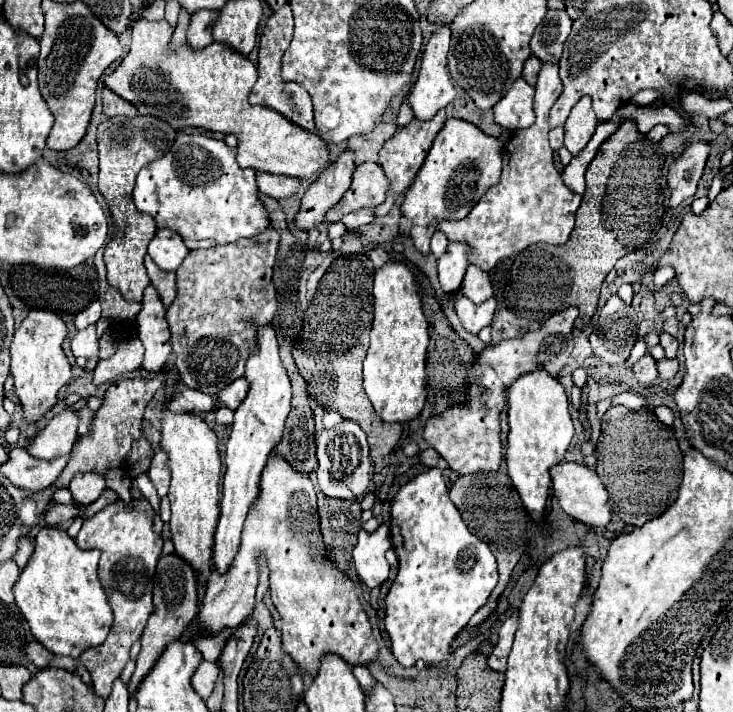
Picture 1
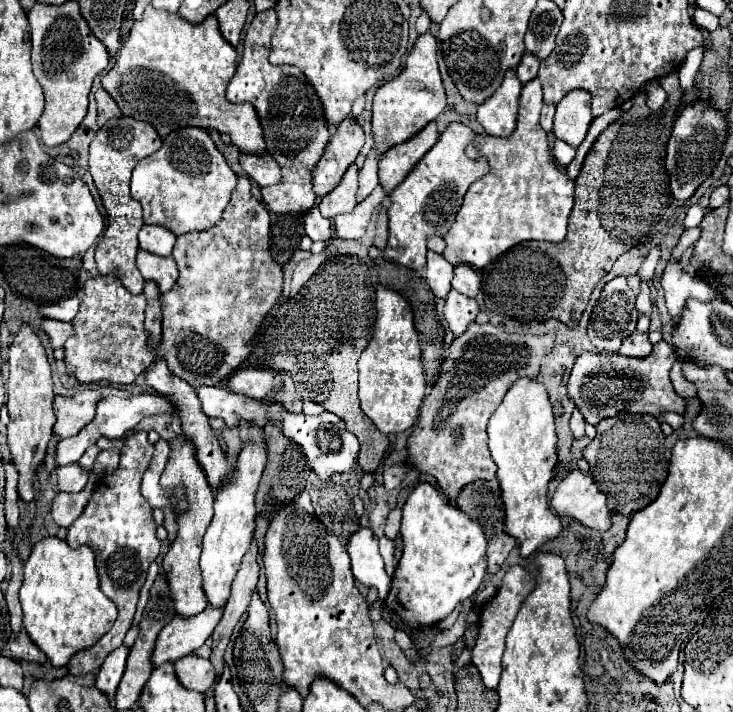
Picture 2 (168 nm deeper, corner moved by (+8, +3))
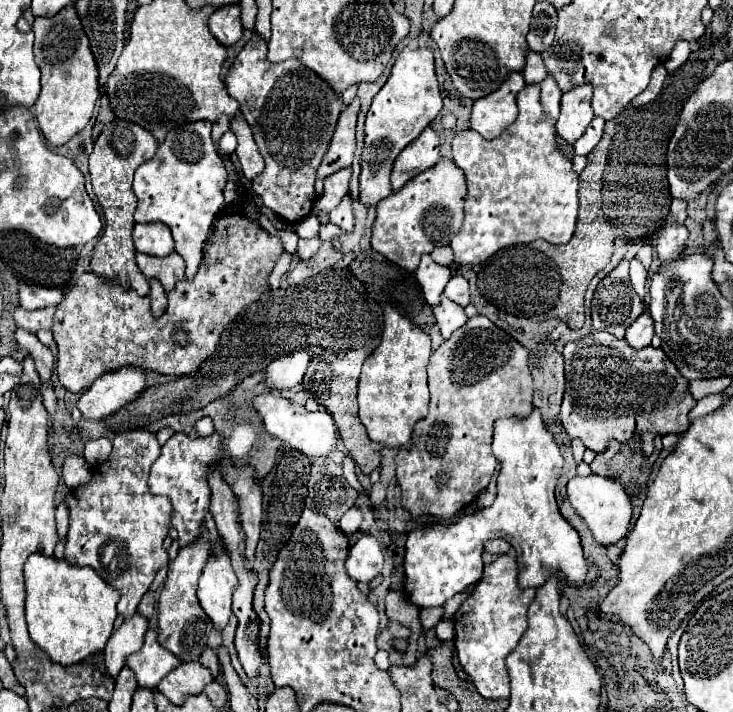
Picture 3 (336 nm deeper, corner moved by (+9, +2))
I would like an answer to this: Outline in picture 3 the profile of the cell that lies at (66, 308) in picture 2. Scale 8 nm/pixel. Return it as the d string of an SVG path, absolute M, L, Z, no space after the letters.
M19 284L19 296L21 296L21 308L25 308L25 310L57 306L63 300L63 292L57 288L27 286L27 284Z

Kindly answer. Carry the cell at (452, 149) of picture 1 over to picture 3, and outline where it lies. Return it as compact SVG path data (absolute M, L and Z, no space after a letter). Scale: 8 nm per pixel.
M441 158L441 162L437 162L433 168L421 172L401 190L377 204L371 248L397 266L415 272L423 254L431 252L435 246L447 246L449 240L459 232L465 194L467 190L463 170L455 166L453 158Z

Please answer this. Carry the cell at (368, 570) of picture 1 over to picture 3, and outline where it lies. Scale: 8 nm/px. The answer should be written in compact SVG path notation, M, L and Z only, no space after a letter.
M363 534L351 546L345 568L355 582L369 582L381 572L383 552L375 534Z

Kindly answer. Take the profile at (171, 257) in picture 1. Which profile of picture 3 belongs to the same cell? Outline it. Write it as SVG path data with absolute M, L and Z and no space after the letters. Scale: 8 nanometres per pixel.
M161 222L151 224L135 224L133 240L137 252L149 256L169 256L175 250L175 242L171 238L171 228Z

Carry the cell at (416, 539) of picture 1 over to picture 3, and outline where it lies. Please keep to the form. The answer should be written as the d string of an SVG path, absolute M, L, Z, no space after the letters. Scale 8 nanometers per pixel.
M537 408L527 418L501 418L495 422L491 450L501 464L495 502L455 524L425 524L407 534L405 546L405 586L403 592L417 608L443 606L467 586L479 582L484 562L482 553L487 540L503 538L517 552L519 586L541 586L549 574L561 572L569 582L583 584L587 566L575 528L559 514L555 500L557 478L563 470L563 454L543 424Z

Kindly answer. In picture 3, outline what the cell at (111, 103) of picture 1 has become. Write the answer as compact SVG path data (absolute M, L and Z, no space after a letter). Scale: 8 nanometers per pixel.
M103 94L103 96L99 98L99 114L97 114L97 122L95 122L95 126L93 126L93 138L97 138L97 136L101 134L101 130L103 130L103 126L105 126L107 122L113 122L113 120L115 120L115 114L111 112L109 100L107 100L107 96Z

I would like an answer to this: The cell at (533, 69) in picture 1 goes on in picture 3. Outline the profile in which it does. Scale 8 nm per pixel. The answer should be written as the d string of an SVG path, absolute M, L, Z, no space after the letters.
M529 52L527 54L527 64L523 68L523 78L527 84L539 84L545 76L547 76L547 70L543 66L543 60L541 60L541 54L537 52Z

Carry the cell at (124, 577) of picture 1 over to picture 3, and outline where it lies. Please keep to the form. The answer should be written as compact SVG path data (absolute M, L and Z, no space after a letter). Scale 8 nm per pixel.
M131 430L131 432L117 434L113 438L111 456L103 464L95 466L91 482L87 486L73 488L67 494L71 520L69 520L69 532L67 532L67 544L65 544L65 558L73 562L73 556L77 556L79 564L87 564L95 568L97 574L109 586L119 590L121 600L117 604L117 614L123 616L123 620L135 614L137 604L141 602L149 584L155 580L155 572L169 562L167 552L163 548L163 538L167 536L167 528L171 522L171 502L163 496L149 494L149 488L147 488L149 468L157 460L159 452L161 452L161 446L157 444L153 432Z

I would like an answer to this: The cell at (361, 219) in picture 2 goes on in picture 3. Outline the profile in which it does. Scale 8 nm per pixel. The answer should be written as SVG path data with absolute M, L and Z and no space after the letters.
M403 48L397 62L393 64L391 76L385 86L373 98L365 122L365 150L361 154L361 192L363 204L377 206L383 196L389 196L391 184L389 174L399 152L413 142L441 112L441 94L435 76L433 50L431 48Z

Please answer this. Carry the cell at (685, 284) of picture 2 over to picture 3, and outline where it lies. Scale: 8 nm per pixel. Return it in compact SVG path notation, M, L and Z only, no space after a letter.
M675 224L675 226L667 226L665 230L661 230L661 242L657 242L657 254L663 266L675 264L679 260L679 254L687 248L687 238L689 232L685 226Z

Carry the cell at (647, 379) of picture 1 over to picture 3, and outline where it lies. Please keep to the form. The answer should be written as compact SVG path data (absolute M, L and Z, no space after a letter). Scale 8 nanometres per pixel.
M641 314L629 328L625 334L625 340L631 348L641 350L645 346L651 344L651 336L653 336L653 320L649 318L649 314Z

